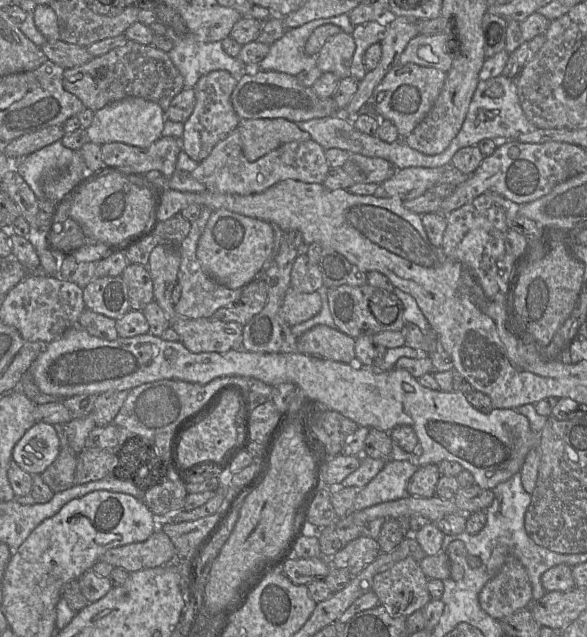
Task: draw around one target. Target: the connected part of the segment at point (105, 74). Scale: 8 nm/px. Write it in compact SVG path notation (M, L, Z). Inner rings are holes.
M127 41L123 46L112 49L108 53L94 57L89 62L65 69L62 77L63 88L75 95L87 109L93 112L109 103L127 97L140 97L157 103L166 112L171 100L184 88L184 79L175 67L167 52L150 45L143 45L135 41Z

